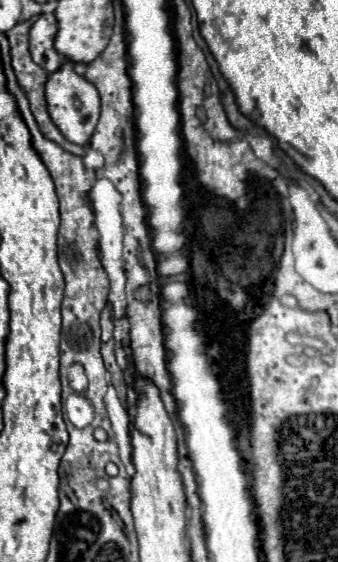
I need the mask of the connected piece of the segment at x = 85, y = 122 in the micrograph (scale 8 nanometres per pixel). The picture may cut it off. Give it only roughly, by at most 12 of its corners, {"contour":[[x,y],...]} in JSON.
{"contour":[[66,61],[48,75],[48,113],[62,135],[88,145],[96,87]]}

